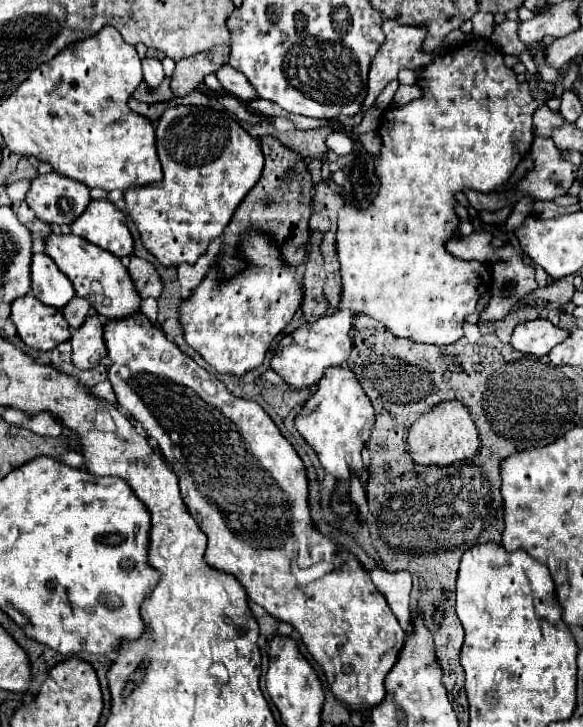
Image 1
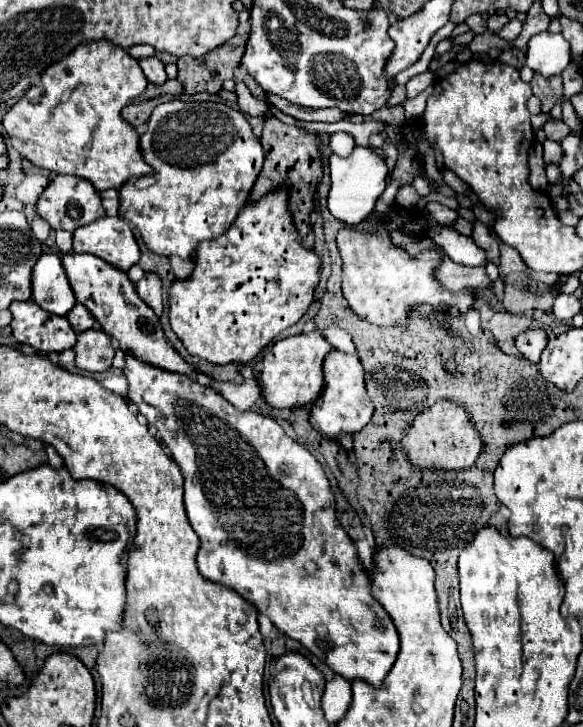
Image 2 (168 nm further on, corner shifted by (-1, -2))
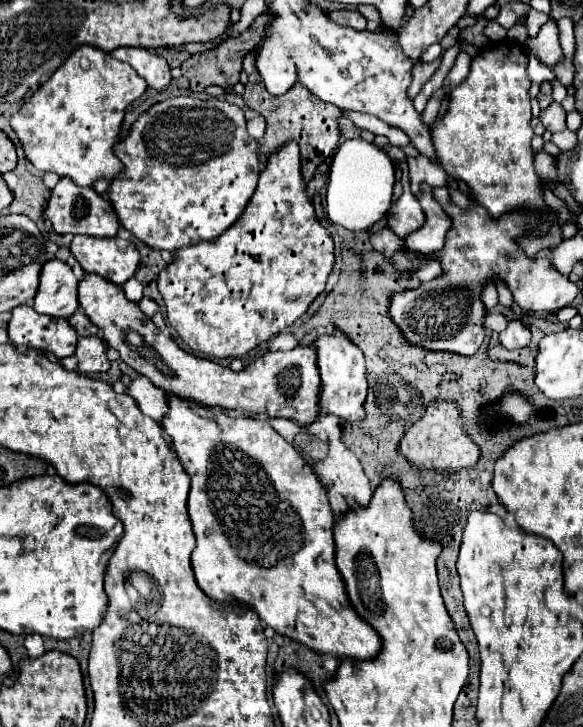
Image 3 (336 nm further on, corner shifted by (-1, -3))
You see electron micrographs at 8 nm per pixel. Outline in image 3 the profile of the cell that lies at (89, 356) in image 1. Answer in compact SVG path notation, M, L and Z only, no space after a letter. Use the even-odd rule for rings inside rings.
M98 336L80 338L76 346L76 358L78 370L82 374L110 370L110 360L106 358L106 344Z

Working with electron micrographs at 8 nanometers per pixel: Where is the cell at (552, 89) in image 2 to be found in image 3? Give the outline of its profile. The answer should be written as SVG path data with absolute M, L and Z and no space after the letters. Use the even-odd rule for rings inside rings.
M544 82L540 86L540 94L538 94L538 104L542 110L546 110L550 104L552 104L552 84L550 82Z

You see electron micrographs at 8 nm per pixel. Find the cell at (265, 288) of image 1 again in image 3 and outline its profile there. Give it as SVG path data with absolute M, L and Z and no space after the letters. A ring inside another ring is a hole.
M286 144L270 156L266 168L260 172L256 192L244 214L216 240L178 250L174 262L158 276L158 290L166 302L170 326L194 354L212 360L242 358L252 348L270 340L306 314L312 300L324 290L332 264L334 242L330 232L316 220L314 208L308 202L306 184L300 174L298 146Z

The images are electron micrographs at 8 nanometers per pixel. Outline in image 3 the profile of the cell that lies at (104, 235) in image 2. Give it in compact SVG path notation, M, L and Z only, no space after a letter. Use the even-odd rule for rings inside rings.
M78 234L70 244L70 252L84 272L96 272L118 286L132 278L140 264L138 248L120 236L96 238Z

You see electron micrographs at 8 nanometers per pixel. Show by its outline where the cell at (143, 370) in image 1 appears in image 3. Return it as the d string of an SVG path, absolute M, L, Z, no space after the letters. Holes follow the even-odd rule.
M168 394L166 400L168 400L168 412L162 418L162 428L172 438L172 446L176 450L186 474L192 478L192 488L188 494L188 514L190 514L194 536L196 536L196 548L192 552L192 568L194 568L196 582L202 588L202 592L206 592L212 600L218 600L218 602L236 602L236 604L242 602L242 604L250 606L252 610L258 612L260 620L266 626L274 628L282 636L288 636L296 642L302 642L304 646L308 646L310 650L314 650L318 654L332 654L336 658L350 658L350 660L374 660L374 656L378 656L382 650L382 638L370 624L366 624L366 620L362 620L358 616L358 612L350 604L346 584L344 584L344 580L336 568L336 560L334 560L334 550L336 550L334 524L336 524L336 518L334 518L334 512L332 512L330 502L328 502L328 492L326 492L324 484L320 482L320 478L312 472L312 466L300 456L300 452L290 442L286 442L264 420L250 418L250 416L232 418L222 408L202 406L202 404L196 404L192 400L182 400L174 394Z

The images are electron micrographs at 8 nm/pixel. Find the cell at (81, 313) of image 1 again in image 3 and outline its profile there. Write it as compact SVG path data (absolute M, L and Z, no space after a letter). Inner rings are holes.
M76 310L70 318L68 318L70 326L74 326L74 330L78 332L78 336L92 336L92 334L98 334L98 326L94 326L90 322L90 318L82 312L82 310Z

